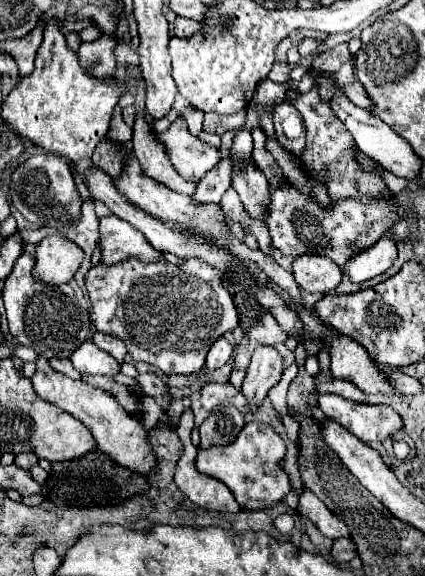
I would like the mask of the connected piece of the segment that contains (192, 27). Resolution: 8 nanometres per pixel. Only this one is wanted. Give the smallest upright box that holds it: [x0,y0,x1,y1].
[173,16,199,38]

